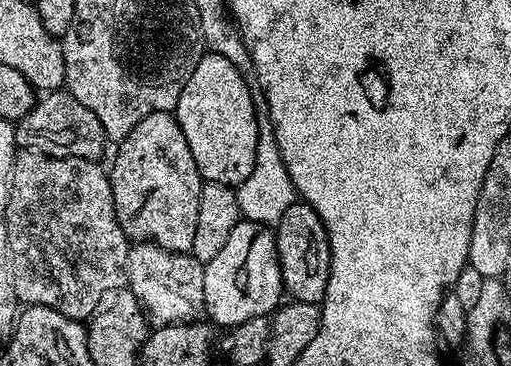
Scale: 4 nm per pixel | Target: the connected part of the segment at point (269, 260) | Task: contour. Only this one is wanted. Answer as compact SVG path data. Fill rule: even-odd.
M240 219L220 252L205 262L204 313L215 326L233 327L248 323L248 319L270 317L279 308L284 290L274 234L275 230L269 225Z

